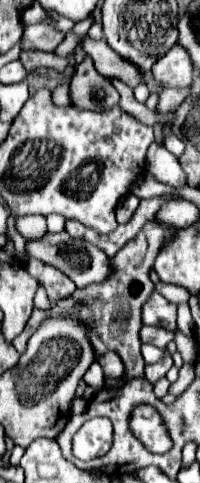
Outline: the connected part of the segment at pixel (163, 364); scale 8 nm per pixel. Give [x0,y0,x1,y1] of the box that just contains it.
[146,350,172,382]

